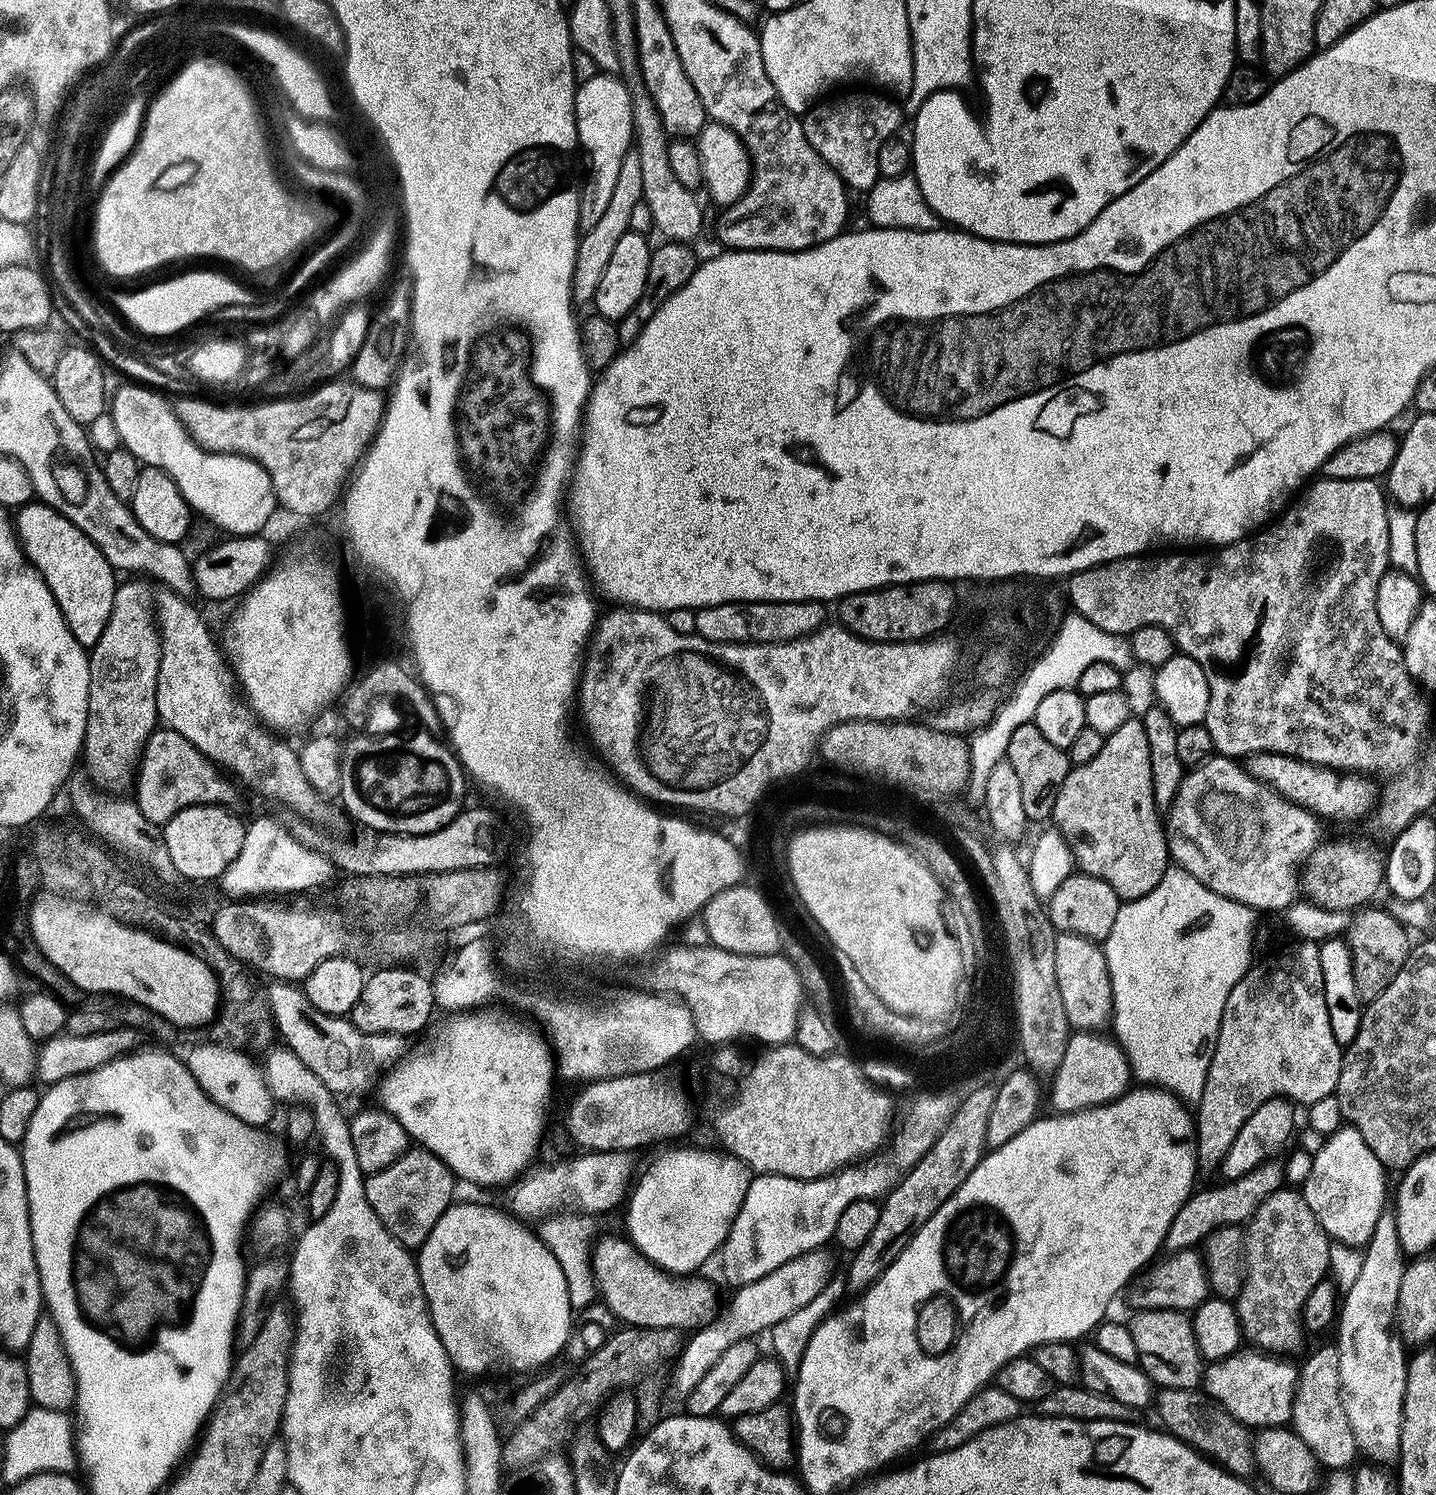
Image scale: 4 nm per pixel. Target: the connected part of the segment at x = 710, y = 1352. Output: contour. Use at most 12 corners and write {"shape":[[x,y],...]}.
{"shape":[[828,1250],[807,1252],[691,1333],[676,1364],[684,1398],[736,1342],[790,1317],[834,1275]]}

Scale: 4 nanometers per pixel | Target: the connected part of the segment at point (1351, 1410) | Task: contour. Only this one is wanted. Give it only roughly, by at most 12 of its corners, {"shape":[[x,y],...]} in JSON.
{"shape":[[1386,1210],[1334,1343],[1357,1449],[1400,1454],[1408,1377],[1394,1331],[1406,1257]]}

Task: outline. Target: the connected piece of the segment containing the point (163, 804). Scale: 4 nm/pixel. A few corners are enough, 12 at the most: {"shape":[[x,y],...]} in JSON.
{"shape":[[160,726],[134,799],[151,824],[183,808],[232,806],[236,788],[191,742]]}

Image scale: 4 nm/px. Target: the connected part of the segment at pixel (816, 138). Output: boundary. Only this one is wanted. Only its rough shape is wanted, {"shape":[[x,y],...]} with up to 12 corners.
{"shape":[[876,90],[821,99],[806,142],[849,189],[881,179],[904,116]]}

